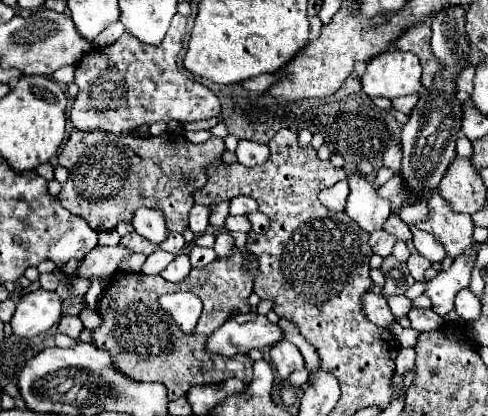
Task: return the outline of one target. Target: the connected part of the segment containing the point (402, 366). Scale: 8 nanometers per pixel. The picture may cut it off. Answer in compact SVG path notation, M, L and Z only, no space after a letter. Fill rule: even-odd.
M401 348L397 356L397 374L405 376L415 372L415 350L413 348Z

